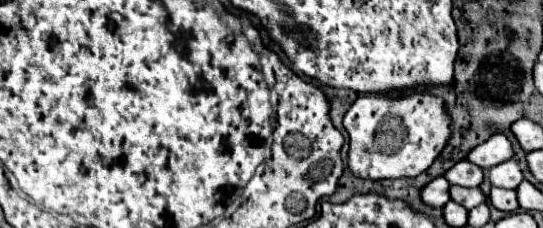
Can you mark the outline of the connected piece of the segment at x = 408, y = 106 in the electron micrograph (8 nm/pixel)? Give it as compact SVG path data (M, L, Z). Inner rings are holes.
M415 92L407 98L359 96L343 118L349 132L349 170L361 180L405 178L425 172L439 156L449 138L449 116L443 98L429 92ZM395 104L395 116L391 114Z

